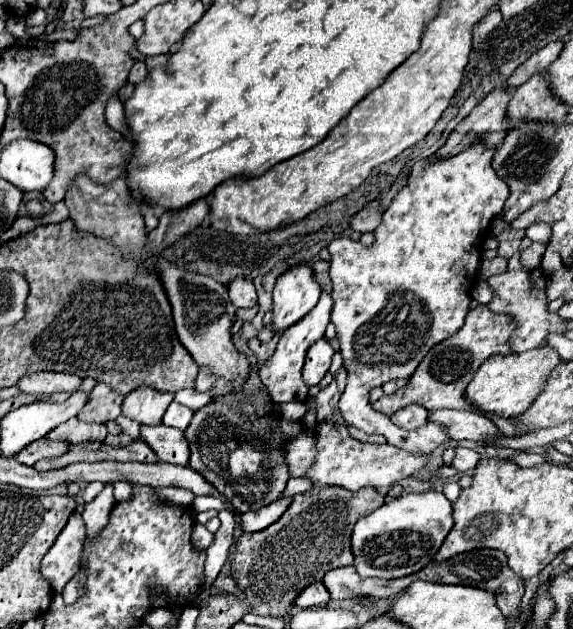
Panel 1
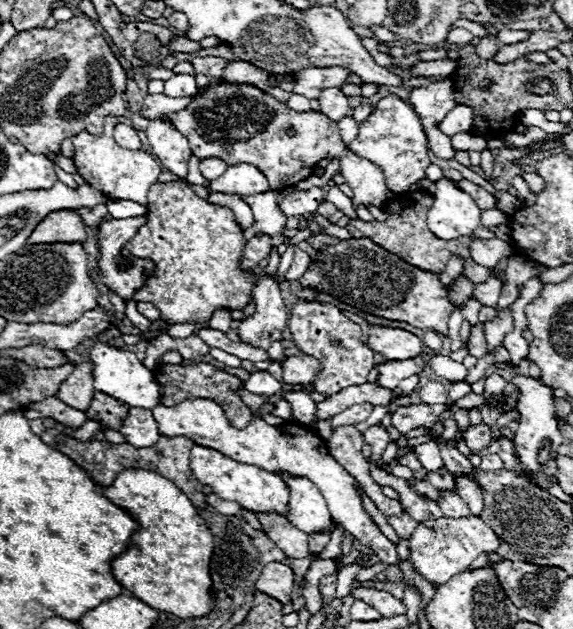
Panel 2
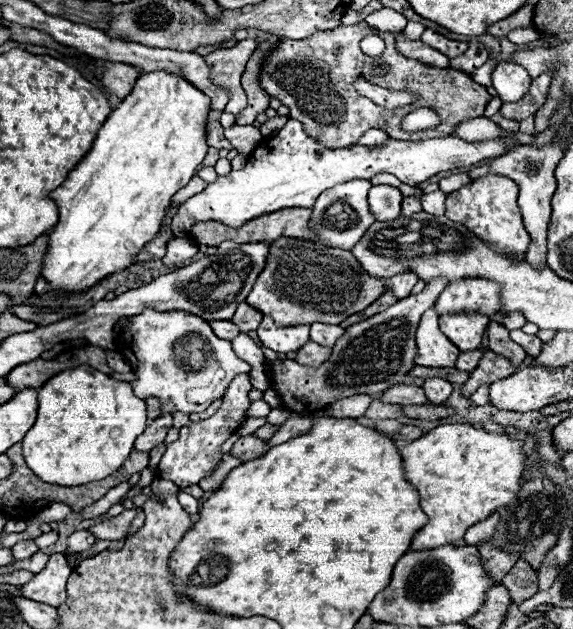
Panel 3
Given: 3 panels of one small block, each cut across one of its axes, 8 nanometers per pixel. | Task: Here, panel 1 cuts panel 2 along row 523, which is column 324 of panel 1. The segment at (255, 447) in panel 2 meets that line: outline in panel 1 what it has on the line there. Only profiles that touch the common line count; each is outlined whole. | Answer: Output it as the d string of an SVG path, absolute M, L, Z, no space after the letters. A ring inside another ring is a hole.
M326 338L316 340L308 352L306 352L306 360L304 360L304 368L302 368L302 378L308 386L312 384L320 384L322 376L328 372L330 368L330 360L332 360L334 348L330 346L330 342Z

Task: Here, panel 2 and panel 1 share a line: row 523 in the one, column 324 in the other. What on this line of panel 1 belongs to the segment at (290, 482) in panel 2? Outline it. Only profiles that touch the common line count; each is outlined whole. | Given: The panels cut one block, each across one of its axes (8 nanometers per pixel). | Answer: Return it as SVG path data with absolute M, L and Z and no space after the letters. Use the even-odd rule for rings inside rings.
M322 292L320 296L320 302L302 318L298 320L296 324L292 324L290 328L286 328L278 340L278 346L276 346L276 352L274 356L268 360L266 366L260 368L260 378L262 382L266 384L266 388L270 390L270 396L276 404L280 402L304 402L306 396L308 396L308 386L304 384L302 380L302 364L304 364L304 356L306 356L306 350L312 342L316 342L318 338L324 336L324 330L330 322L330 312L332 312L332 306L334 306L334 300L328 292Z

